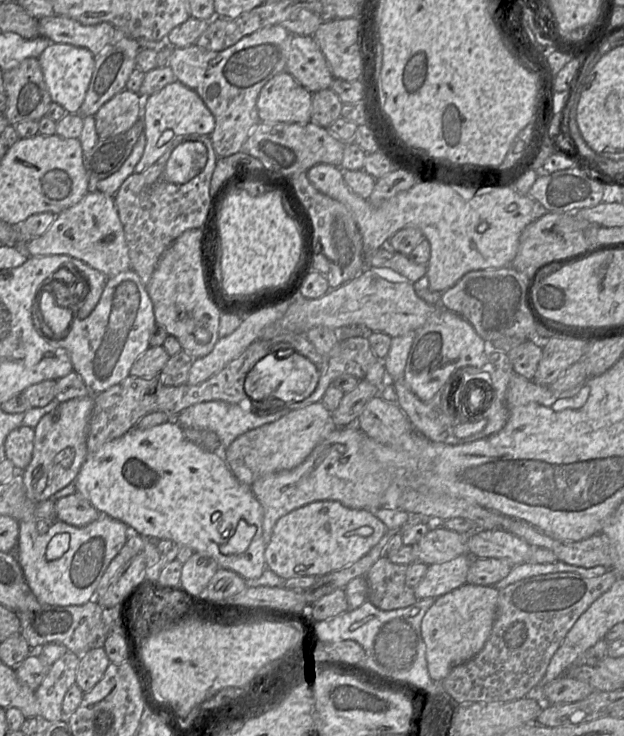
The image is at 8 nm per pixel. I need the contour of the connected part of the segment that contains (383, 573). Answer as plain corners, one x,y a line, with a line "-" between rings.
383,554
370,568
366,577
368,601
377,609
390,611
415,604
414,589
406,584
408,565
395,564

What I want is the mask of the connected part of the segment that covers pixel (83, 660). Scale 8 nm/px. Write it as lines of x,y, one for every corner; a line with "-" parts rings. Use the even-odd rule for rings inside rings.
95,646
80,656
76,685
87,693
101,680
110,661
103,646

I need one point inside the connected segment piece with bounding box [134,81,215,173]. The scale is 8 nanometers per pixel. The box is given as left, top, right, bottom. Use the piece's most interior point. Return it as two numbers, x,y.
176,111

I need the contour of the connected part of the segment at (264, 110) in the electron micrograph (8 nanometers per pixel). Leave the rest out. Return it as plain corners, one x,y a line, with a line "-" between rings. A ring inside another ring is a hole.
288,71
280,72
259,93
259,121
307,124
311,122
312,95

